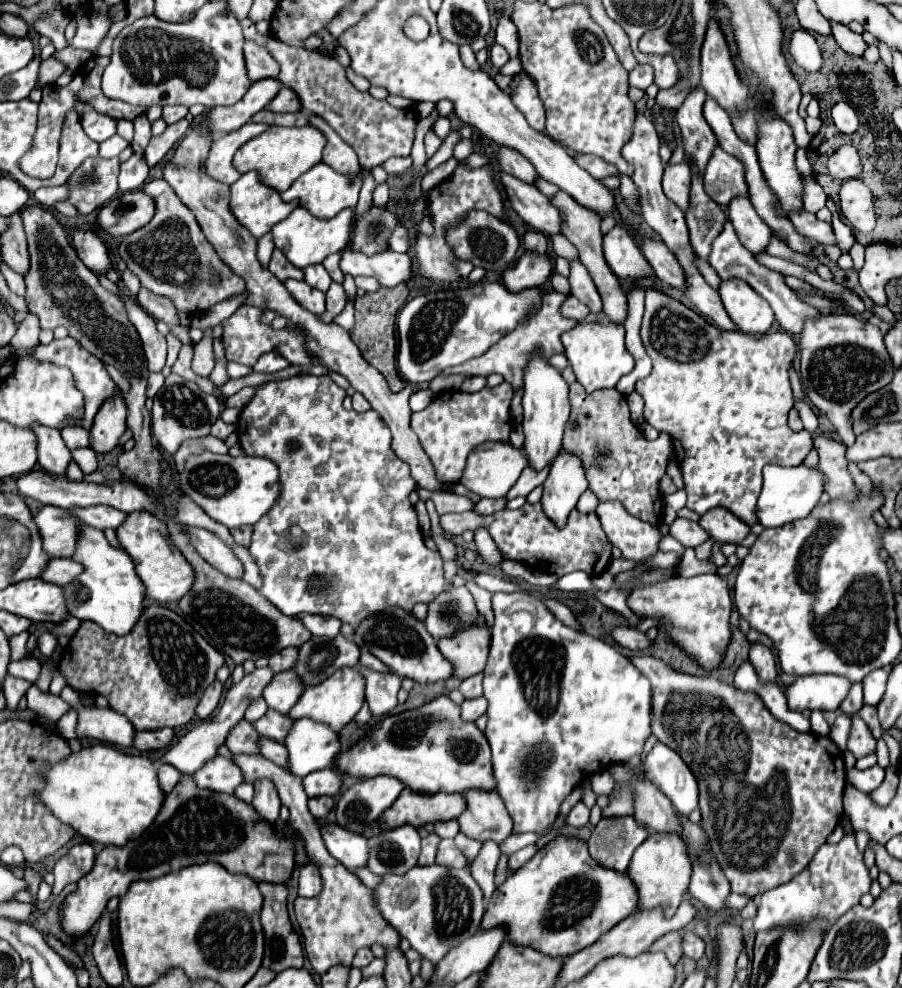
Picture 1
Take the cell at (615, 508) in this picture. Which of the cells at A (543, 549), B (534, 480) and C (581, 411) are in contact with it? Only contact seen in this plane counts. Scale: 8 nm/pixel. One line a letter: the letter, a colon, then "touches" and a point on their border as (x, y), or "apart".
A: touches (603, 529)
B: apart
C: touches (630, 511)

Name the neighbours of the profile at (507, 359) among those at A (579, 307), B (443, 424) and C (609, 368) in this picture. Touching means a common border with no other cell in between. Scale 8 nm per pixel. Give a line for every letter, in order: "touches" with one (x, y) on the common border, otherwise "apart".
A: touches (566, 315)
B: touches (509, 386)
C: touches (563, 334)

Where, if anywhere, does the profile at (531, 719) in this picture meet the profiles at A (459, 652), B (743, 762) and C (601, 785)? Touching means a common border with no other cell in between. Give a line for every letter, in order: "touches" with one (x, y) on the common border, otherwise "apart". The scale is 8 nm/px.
A: touches (488, 653)
B: touches (650, 690)
C: touches (597, 772)

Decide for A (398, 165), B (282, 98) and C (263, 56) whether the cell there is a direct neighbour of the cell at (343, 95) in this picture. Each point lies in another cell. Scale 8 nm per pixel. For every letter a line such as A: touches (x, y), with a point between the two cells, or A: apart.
A: touches (395, 156)
B: touches (294, 94)
C: touches (275, 60)

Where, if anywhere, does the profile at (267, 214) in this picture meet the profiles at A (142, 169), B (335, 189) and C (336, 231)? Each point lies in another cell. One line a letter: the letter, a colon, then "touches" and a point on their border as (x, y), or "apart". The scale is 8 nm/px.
A: apart
B: touches (287, 201)
C: touches (283, 218)

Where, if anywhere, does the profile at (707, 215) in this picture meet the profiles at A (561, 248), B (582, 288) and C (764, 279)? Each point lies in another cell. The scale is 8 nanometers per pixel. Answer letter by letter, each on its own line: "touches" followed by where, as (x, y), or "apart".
A: apart
B: apart
C: touches (715, 238)

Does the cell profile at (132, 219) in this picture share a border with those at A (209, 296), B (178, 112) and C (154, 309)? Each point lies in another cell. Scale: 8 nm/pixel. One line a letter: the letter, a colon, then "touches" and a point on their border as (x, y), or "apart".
A: touches (150, 217)
B: apart
C: apart

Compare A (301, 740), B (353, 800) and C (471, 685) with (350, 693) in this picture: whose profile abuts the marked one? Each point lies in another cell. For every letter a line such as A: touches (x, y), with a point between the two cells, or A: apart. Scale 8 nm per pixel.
A: touches (319, 721)
B: apart
C: apart

